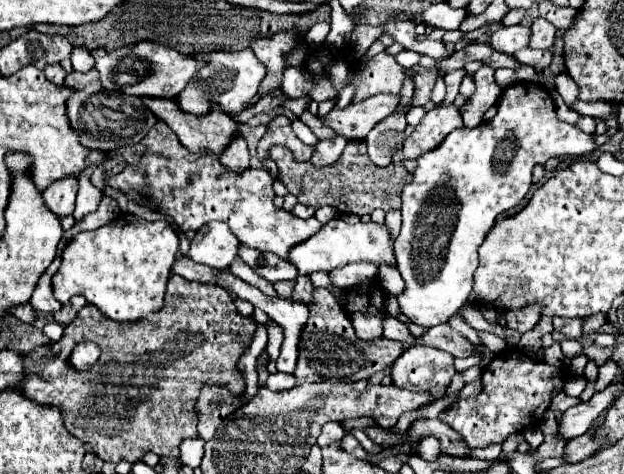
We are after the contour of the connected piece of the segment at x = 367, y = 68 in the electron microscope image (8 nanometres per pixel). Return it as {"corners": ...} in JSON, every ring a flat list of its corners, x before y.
{"corners":[[379,53,371,61,355,65,351,75,351,83,357,85,357,93,353,101,369,99,377,93,401,93,401,87,407,77,415,77,417,67,401,67,393,55]]}

